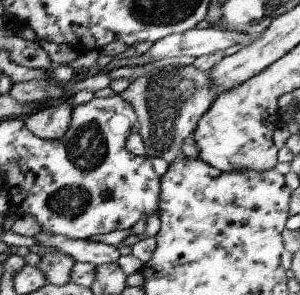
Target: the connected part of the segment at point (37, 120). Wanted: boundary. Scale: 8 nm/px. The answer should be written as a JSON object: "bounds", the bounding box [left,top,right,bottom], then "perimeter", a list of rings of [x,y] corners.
{"bounds":[23,102,71,140],"perimeter":[[[62,102],[61,104],[48,105],[47,108],[39,107],[23,118],[26,128],[38,138],[56,140],[64,136],[67,131],[71,106]]]}

